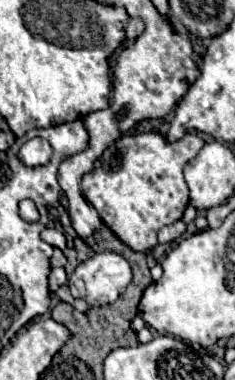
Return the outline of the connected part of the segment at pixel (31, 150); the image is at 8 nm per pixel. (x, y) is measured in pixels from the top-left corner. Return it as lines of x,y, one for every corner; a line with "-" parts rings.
34,137
30,141
26,141
20,151
18,157
24,165
28,167
38,167
38,165
46,165
50,161
52,155
52,147
48,145
48,141
44,141
42,137

